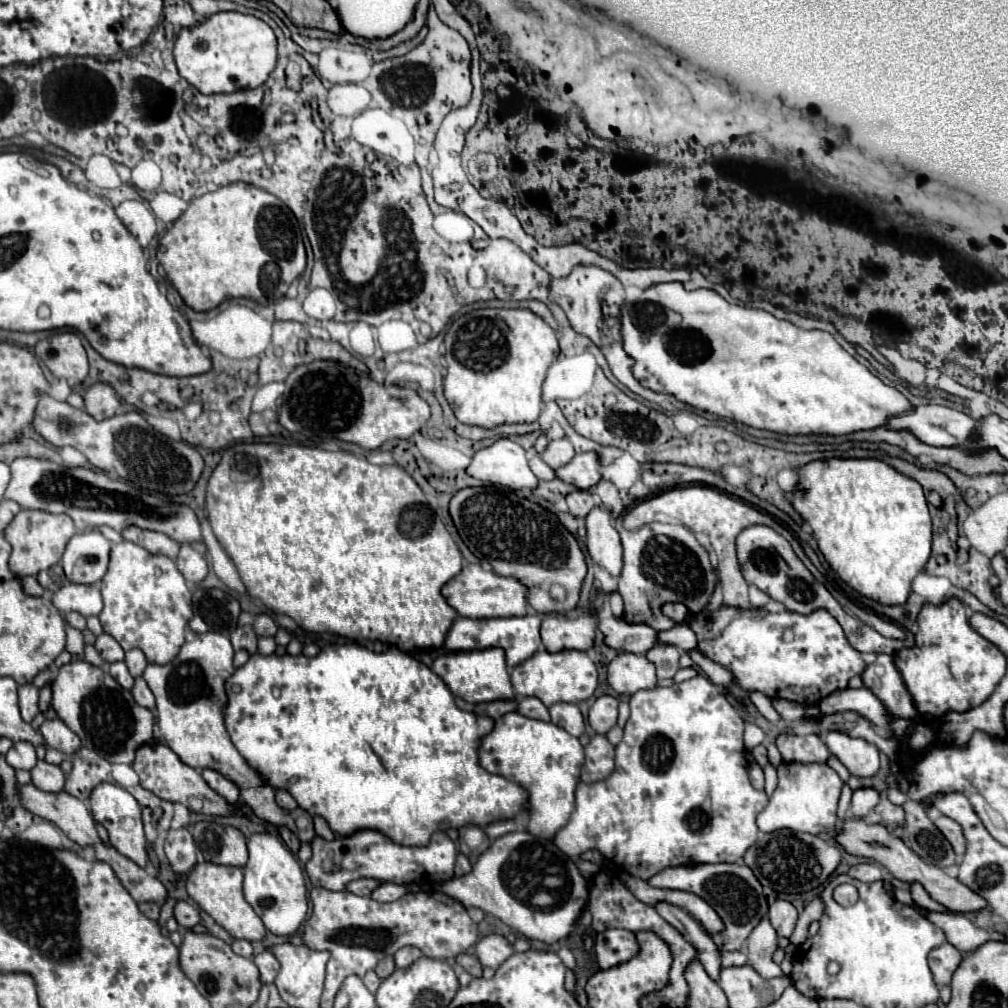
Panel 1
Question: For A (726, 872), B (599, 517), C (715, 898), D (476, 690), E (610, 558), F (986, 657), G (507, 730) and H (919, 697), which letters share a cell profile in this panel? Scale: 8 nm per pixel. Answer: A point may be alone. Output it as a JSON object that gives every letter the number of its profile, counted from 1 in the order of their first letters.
{"A":1,"B":2,"C":1,"D":3,"E":2,"F":4,"G":5,"H":4}

